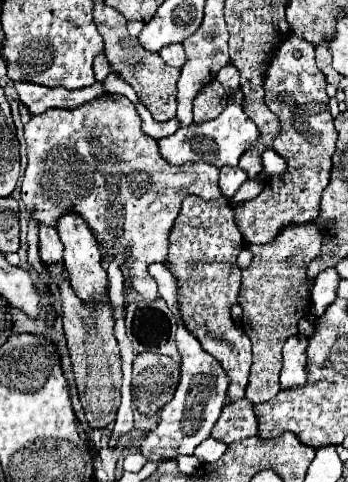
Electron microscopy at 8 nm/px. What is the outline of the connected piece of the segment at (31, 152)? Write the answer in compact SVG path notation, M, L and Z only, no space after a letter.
M104 95L98 101L90 101L74 111L48 109L42 115L34 115L24 125L24 139L28 143L28 167L22 181L22 203L28 213L36 215L36 221L44 225L56 223L62 213L82 213L90 225L94 237L102 243L104 259L114 259L126 245L132 245L132 255L122 265L124 279L134 277L134 289L148 301L160 297L158 283L150 277L148 265L156 261L168 261L170 231L180 211L180 203L188 195L200 195L204 199L220 199L218 167L210 163L184 163L170 165L162 155L158 141L142 131L142 119L130 99L124 95Z

